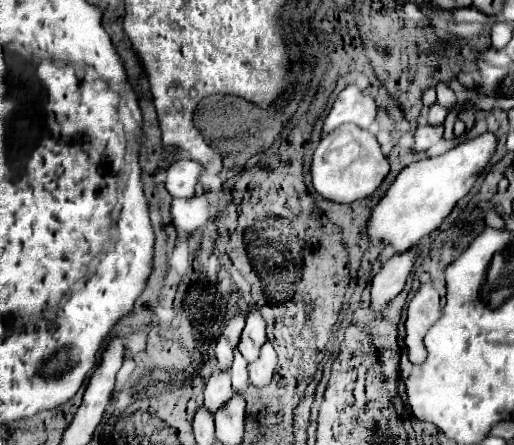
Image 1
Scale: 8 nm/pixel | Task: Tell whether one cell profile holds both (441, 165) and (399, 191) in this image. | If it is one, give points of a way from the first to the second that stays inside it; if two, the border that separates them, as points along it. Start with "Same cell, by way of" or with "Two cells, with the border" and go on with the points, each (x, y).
Same cell, by way of (420, 179)

